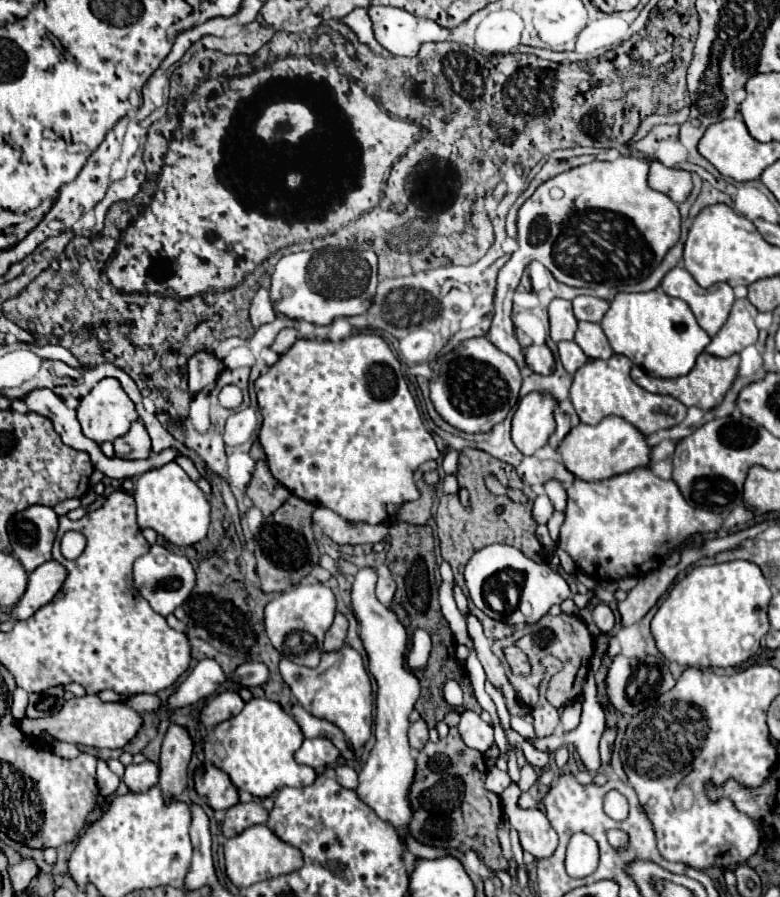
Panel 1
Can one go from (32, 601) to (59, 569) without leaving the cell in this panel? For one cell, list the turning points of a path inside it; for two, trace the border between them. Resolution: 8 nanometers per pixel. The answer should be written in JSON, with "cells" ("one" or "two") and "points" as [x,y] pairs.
{"cells":"one","points":[[40,582]]}

